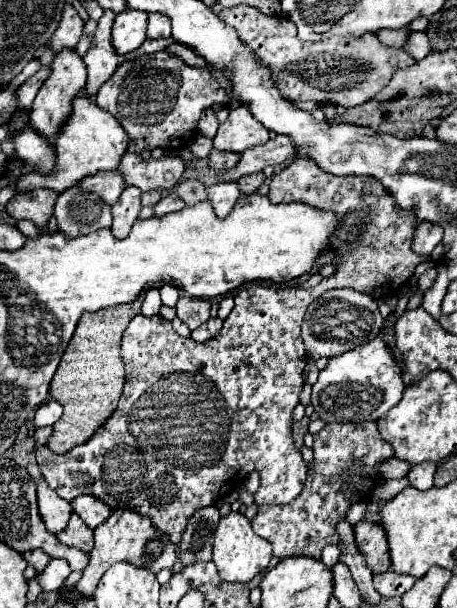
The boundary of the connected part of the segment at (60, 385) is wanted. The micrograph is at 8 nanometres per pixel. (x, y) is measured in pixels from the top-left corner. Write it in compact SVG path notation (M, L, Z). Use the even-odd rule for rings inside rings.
M142 293L133 302L113 306L109 310L85 312L81 316L81 322L77 324L77 330L59 362L57 374L53 376L49 388L51 398L63 406L63 416L53 426L53 434L47 442L49 450L53 450L55 454L65 454L73 446L83 444L117 408L125 382L125 368L119 352L119 342L131 318L139 314L143 298Z

